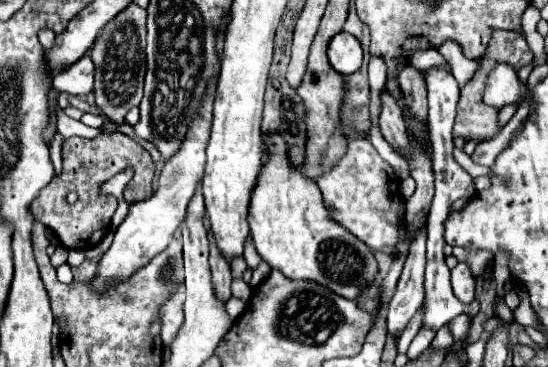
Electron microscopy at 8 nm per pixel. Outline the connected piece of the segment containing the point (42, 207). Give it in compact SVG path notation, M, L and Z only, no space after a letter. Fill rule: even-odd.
M100 132L94 140L68 138L62 142L62 172L52 178L52 182L42 190L42 194L32 202L34 220L50 228L60 244L68 250L86 250L96 246L110 230L110 220L116 210L116 198L100 194L100 186L122 172L126 166L134 166L134 178L128 182L132 188L132 202L152 196L154 164L150 154L126 134L104 134ZM76 192L76 204L66 202L66 194Z

